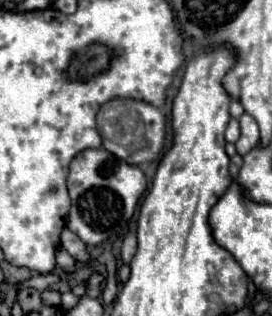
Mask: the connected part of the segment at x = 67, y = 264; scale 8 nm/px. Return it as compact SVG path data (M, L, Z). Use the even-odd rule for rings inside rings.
M59 247L59 251L57 251L57 265L65 271L65 273L75 273L75 259L63 249L63 247Z

